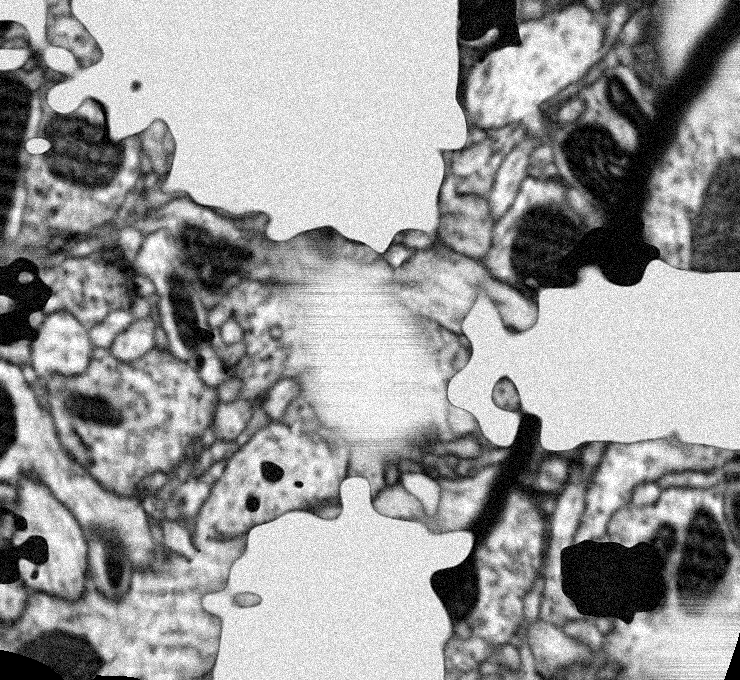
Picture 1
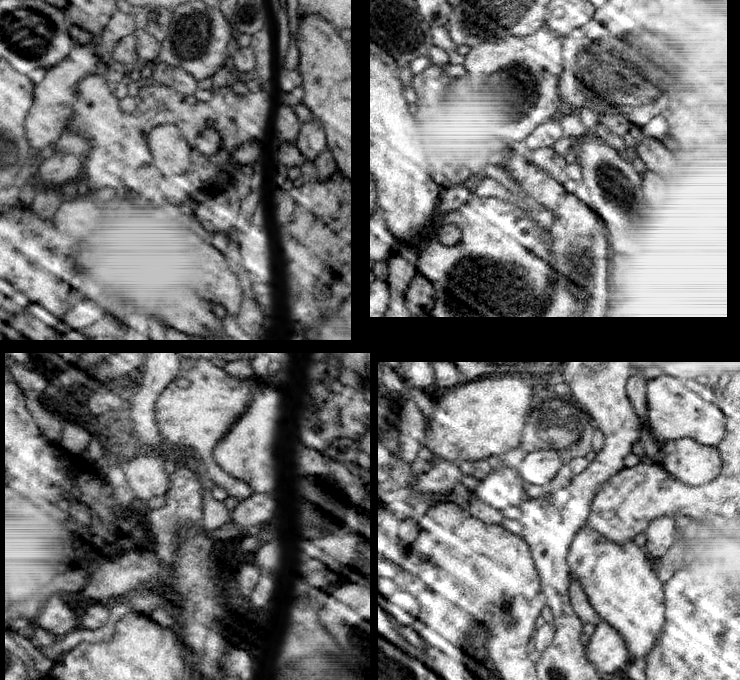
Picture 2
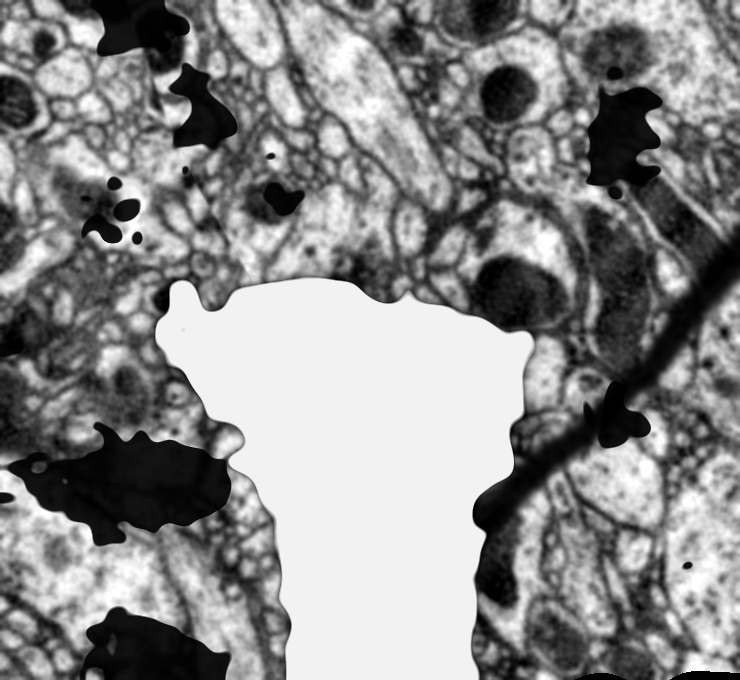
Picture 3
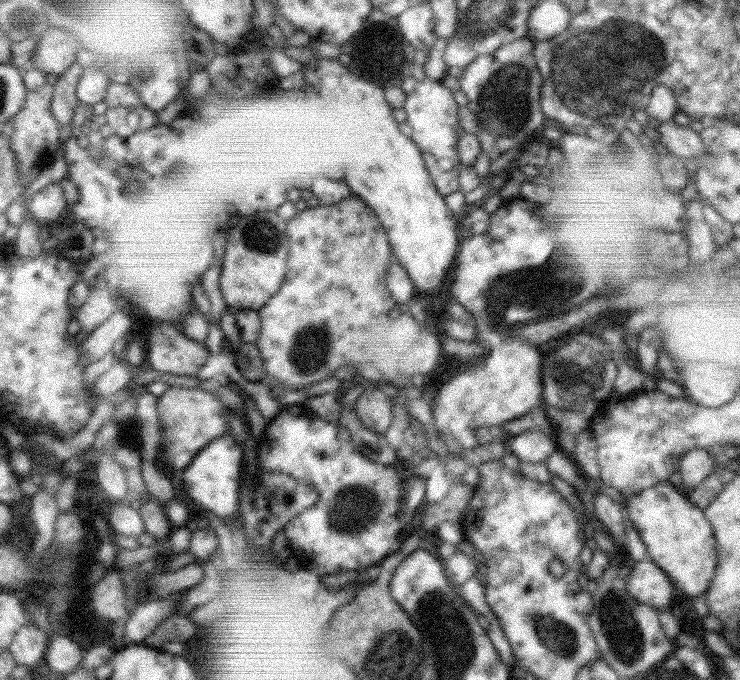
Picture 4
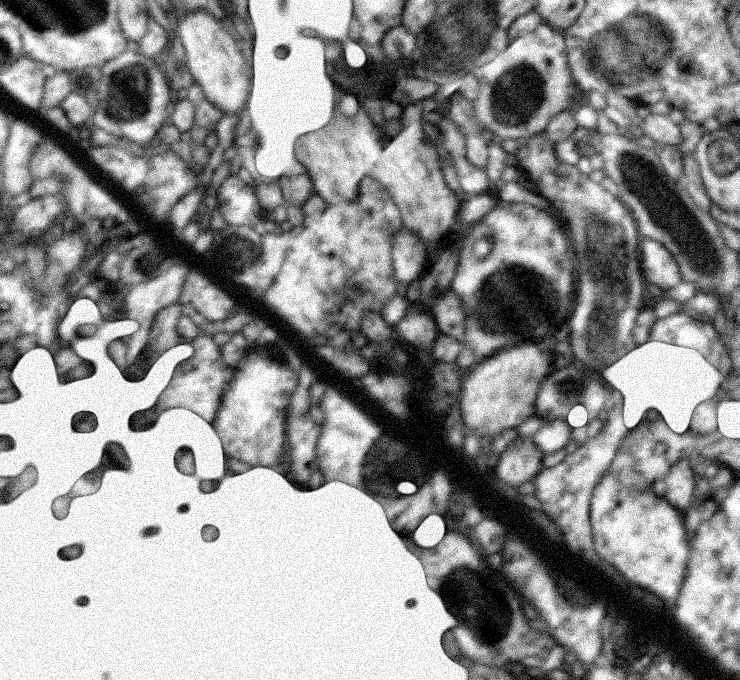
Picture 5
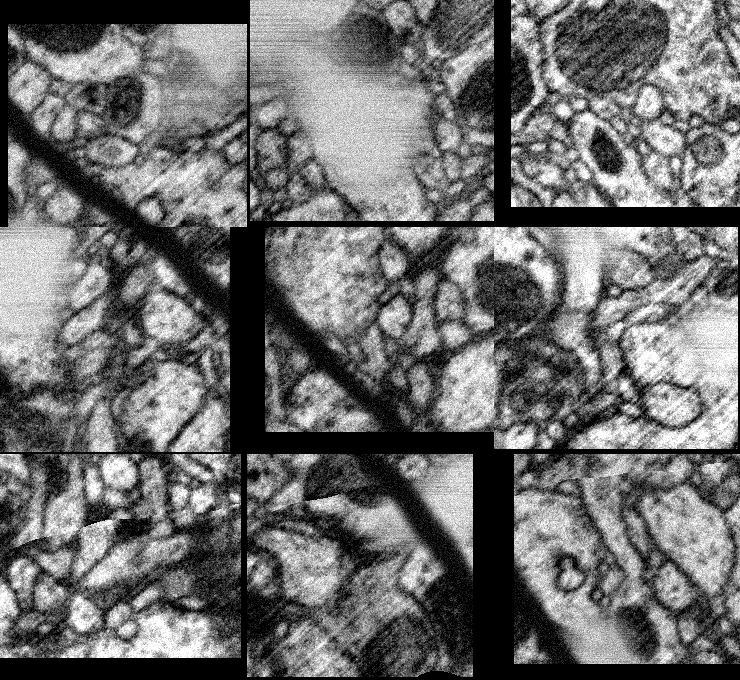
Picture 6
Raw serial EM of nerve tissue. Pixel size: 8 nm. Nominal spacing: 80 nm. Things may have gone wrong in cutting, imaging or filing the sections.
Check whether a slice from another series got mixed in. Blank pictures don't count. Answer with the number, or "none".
1

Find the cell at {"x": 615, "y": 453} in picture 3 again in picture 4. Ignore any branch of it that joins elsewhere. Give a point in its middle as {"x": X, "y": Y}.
{"x": 677, "y": 535}

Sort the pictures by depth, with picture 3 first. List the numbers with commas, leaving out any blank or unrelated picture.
3, 5, 2, 6, 4

